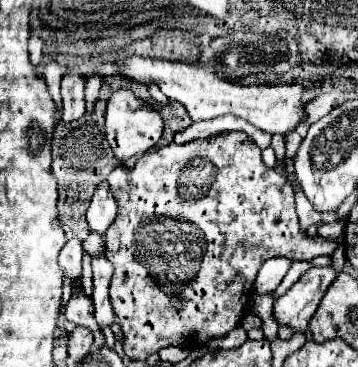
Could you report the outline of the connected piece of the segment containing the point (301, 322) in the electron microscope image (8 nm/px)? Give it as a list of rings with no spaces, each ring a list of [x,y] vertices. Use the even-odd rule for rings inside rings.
[[[311,266],[281,298],[275,300],[275,321],[304,333],[335,276],[337,270],[333,270],[333,266]]]

